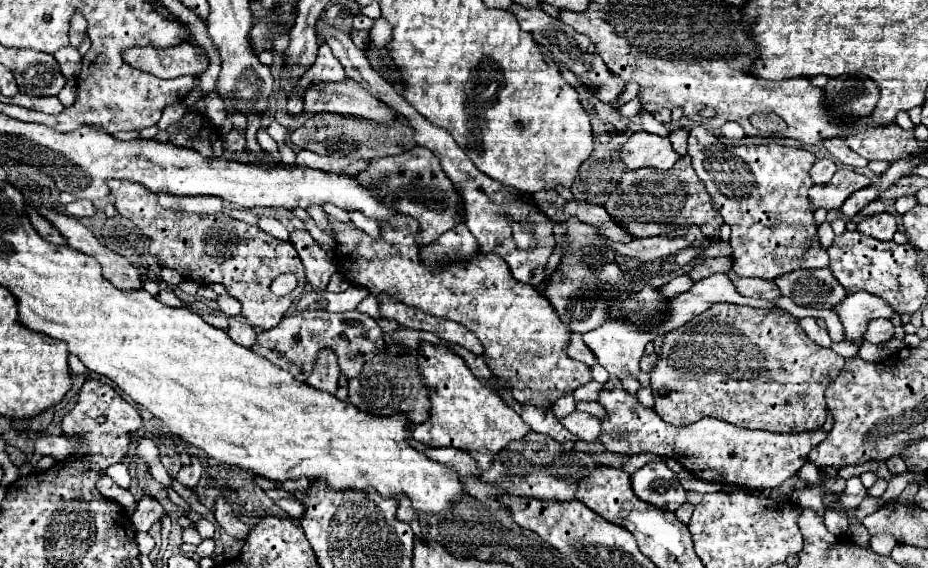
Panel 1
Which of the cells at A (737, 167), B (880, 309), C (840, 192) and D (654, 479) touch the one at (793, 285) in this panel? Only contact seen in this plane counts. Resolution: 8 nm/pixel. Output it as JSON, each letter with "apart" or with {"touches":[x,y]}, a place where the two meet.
{"A":{"touches":[798,269]},"B":{"touches":[839,302]},"C":"apart","D":"apart"}

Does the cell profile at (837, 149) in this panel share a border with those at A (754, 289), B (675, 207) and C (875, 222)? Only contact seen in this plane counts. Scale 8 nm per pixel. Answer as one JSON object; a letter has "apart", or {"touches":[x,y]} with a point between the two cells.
{"A":"apart","B":"apart","C":"apart"}

